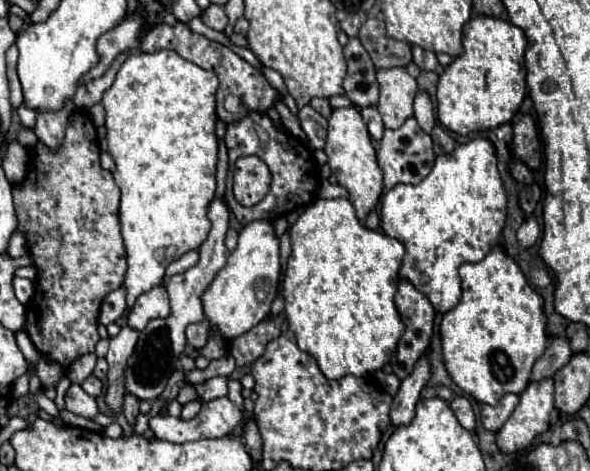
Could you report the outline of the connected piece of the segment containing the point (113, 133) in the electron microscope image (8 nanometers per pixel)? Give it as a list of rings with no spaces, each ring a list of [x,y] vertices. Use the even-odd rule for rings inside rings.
[[[162,49],[156,53],[130,55],[116,73],[112,87],[104,93],[102,105],[106,109],[108,153],[114,157],[114,179],[122,191],[120,231],[126,247],[127,272],[123,286],[127,293],[127,313],[142,293],[163,282],[168,263],[180,259],[186,251],[198,249],[208,237],[212,223],[206,213],[214,201],[218,161],[218,139],[214,133],[216,89],[218,77],[212,71],[182,59],[172,49]]]

